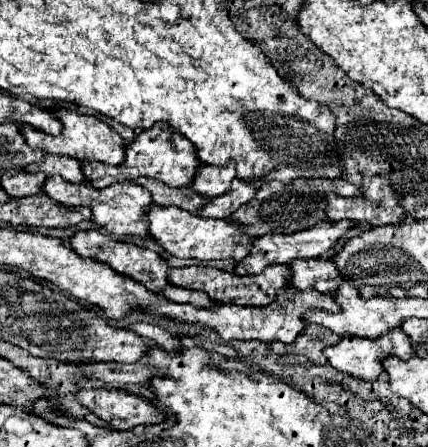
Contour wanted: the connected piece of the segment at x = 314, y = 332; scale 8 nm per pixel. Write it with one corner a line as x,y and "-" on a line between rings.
310,323
306,327
306,333
302,333
302,337
298,337
298,341
294,341
294,345
282,345
282,343
270,343
272,351
282,355
282,353
300,353
306,355
312,363
316,365
324,365
328,359
324,355
324,349
330,345
336,345
342,337
338,337
336,333
330,333
326,327

